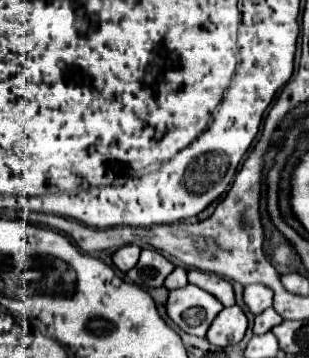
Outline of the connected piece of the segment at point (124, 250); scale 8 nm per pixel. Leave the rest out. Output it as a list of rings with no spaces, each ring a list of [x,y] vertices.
[[[129,245],[129,247],[121,247],[113,253],[113,263],[121,269],[121,271],[129,271],[131,267],[135,267],[135,263],[139,261],[139,253],[141,247],[139,245]]]

